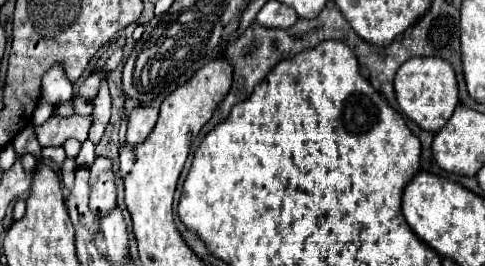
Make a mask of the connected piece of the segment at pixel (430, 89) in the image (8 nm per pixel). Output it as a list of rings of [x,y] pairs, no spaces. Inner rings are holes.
[[[413,57],[403,63],[395,75],[395,95],[401,111],[413,119],[421,129],[437,133],[451,117],[453,109],[459,103],[459,87],[455,71],[443,59],[431,57]]]

